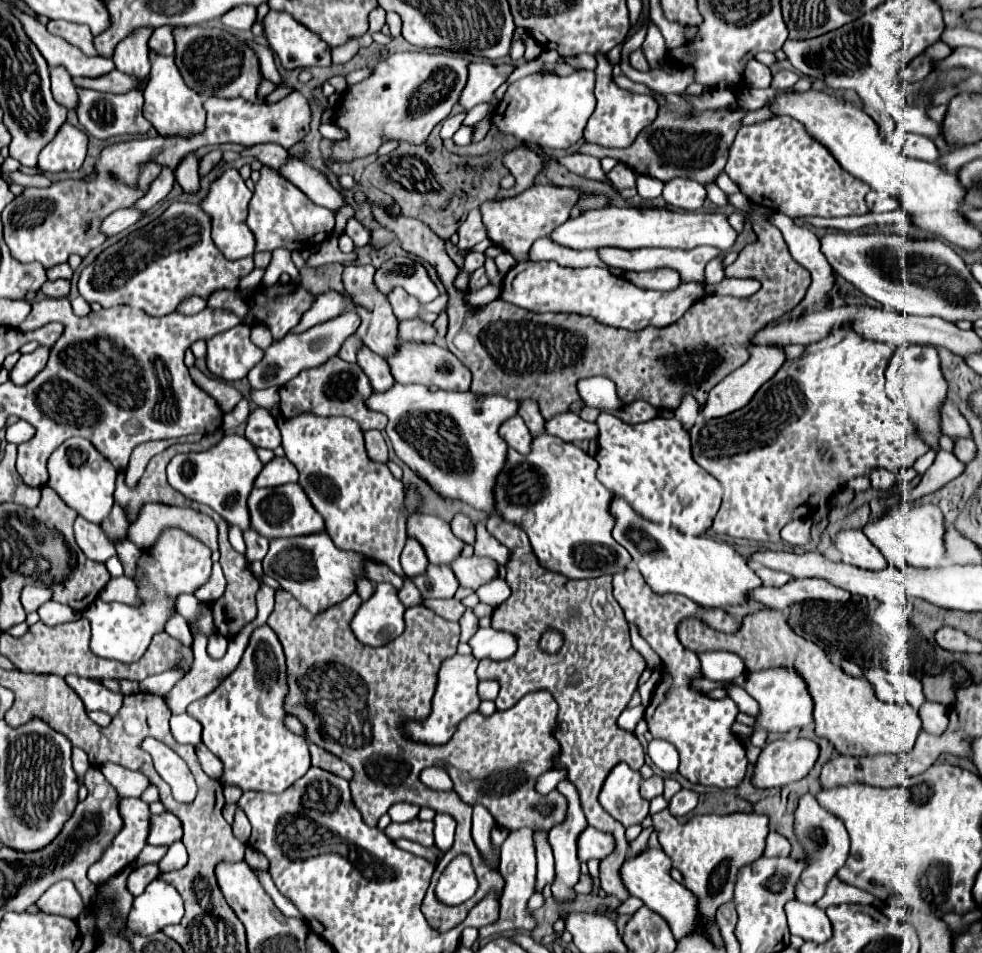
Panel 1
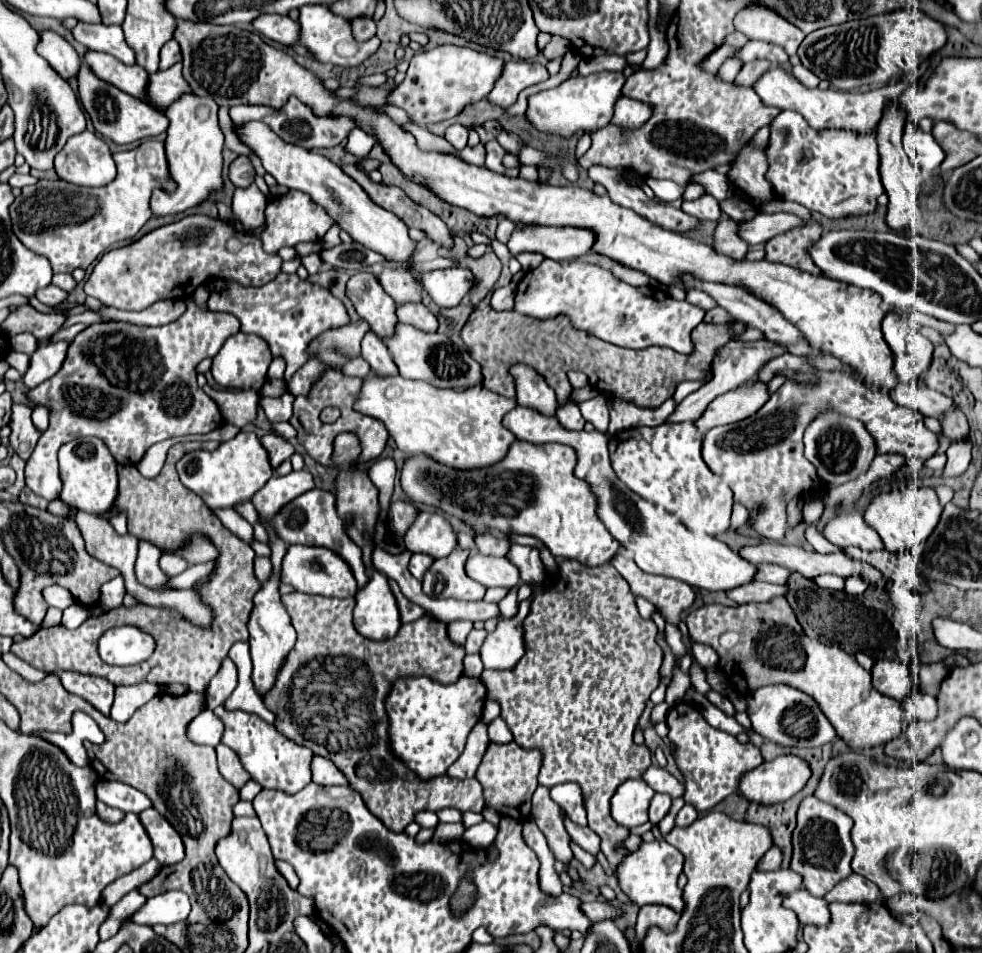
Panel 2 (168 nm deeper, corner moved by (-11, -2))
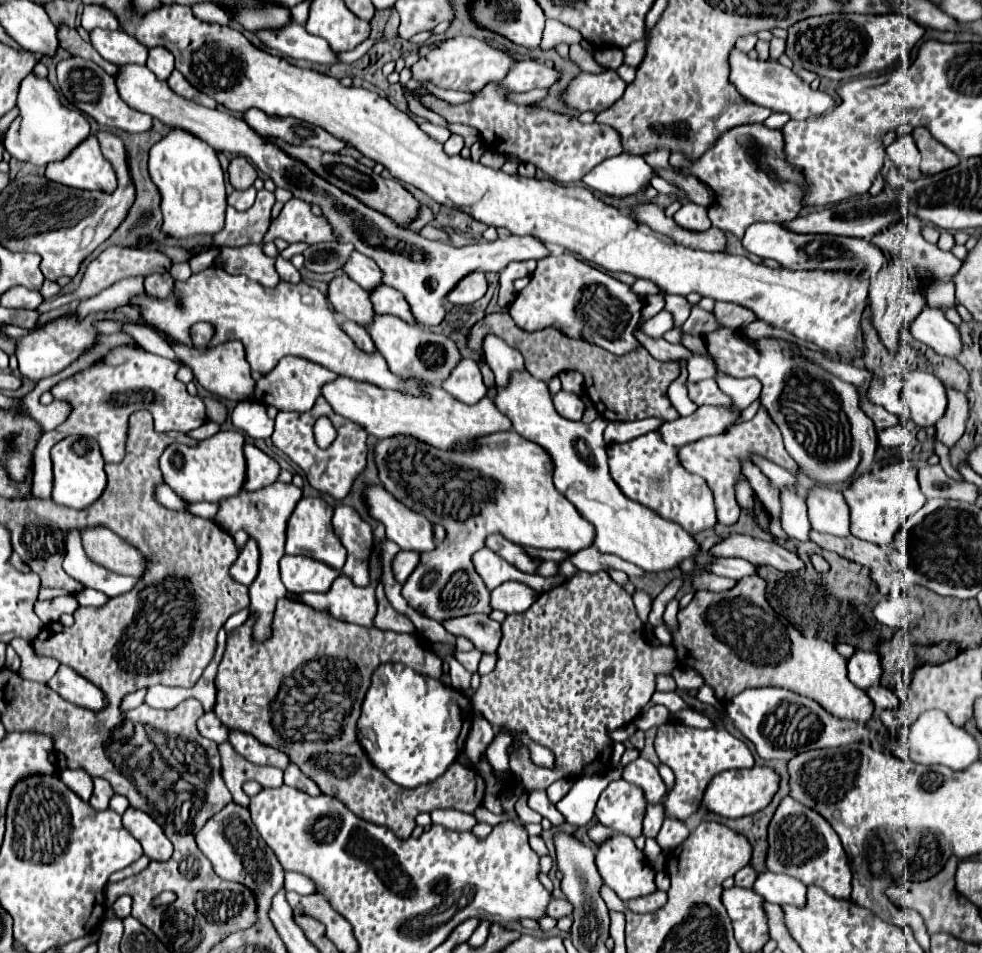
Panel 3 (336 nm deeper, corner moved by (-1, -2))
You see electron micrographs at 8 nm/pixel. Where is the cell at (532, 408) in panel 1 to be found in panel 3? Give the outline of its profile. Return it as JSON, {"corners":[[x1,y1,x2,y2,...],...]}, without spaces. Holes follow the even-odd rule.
{"corners":[[496,335,484,337,482,349,484,349,486,363,490,365,490,369,496,375,496,385,506,385,512,371,524,369,524,359,522,359,520,351,510,347,506,341,502,341]]}

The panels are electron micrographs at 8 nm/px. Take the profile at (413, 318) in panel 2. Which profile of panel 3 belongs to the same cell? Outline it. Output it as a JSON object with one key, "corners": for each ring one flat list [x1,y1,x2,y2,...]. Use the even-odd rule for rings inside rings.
{"corners":[[378,285,372,293,370,293,370,301,372,301,372,309,374,313,382,315,382,313,388,313,388,315,396,315,404,321,408,321,410,325,414,325,416,321,412,321,412,313,408,309,408,303,404,301,402,293,396,293,396,289,388,287,388,285]]}

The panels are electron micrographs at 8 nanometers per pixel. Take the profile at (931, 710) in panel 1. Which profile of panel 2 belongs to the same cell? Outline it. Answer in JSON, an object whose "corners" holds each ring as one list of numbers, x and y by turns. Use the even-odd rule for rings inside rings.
{"corners":[[922,691,914,693,906,703,904,709,908,715,922,719,922,721,934,721,938,717,938,701,932,695,926,695]]}

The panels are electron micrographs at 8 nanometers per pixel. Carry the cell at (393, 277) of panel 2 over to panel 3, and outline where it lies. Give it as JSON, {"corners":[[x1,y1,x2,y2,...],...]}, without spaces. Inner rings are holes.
{"corners":[[352,251,342,271,366,291,372,291,376,285,380,285,380,269,376,269,376,263,372,263,368,257,364,257,358,251]]}

